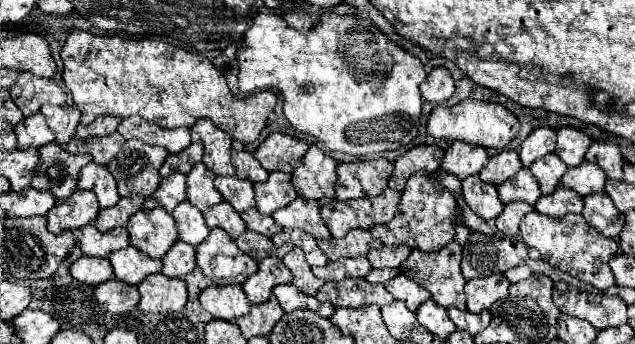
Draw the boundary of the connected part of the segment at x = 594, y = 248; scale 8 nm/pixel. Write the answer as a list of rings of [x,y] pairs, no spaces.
[[[536,210],[526,214],[520,224],[520,236],[530,246],[536,248],[542,254],[542,260],[546,260],[556,270],[564,270],[578,280],[592,284],[600,290],[606,290],[614,286],[614,276],[608,266],[608,260],[616,254],[618,244],[612,238],[602,236],[594,228],[586,224],[582,214],[568,214],[564,218],[550,218],[544,214],[538,214]]]

